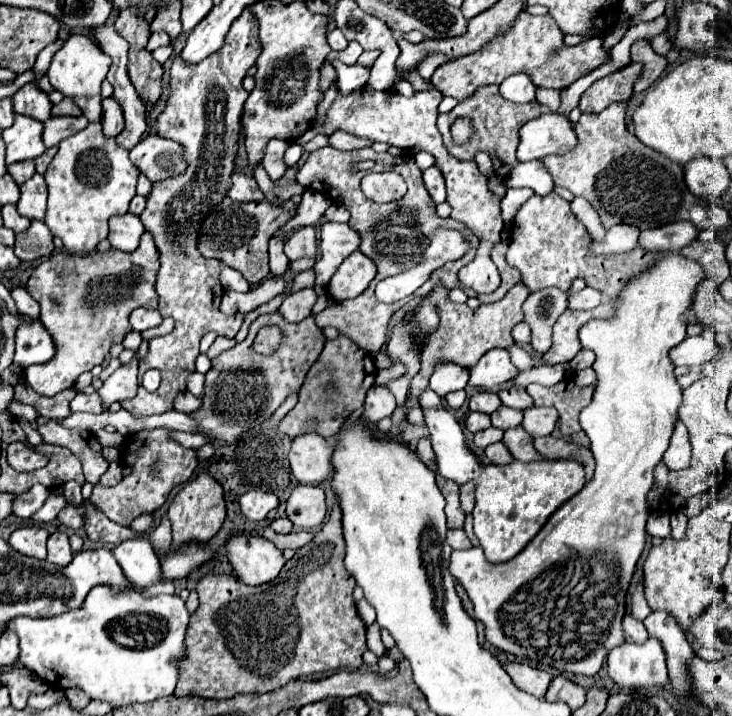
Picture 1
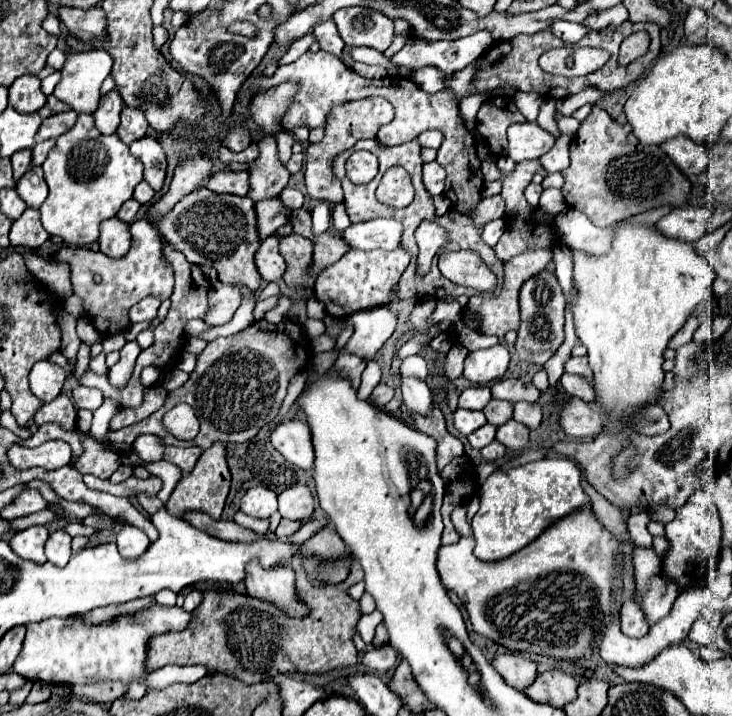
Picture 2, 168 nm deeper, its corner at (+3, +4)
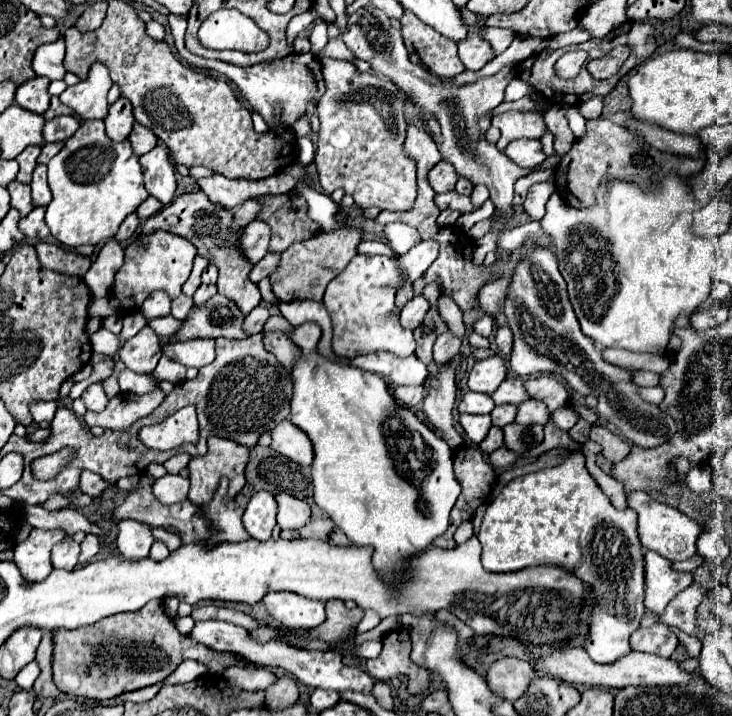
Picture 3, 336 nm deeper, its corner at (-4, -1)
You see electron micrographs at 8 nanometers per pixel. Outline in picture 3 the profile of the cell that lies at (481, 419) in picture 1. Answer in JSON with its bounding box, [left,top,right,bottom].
[460,414,492,444]

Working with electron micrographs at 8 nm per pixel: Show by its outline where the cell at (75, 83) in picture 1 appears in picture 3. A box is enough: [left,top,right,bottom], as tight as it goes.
[60,64,112,120]

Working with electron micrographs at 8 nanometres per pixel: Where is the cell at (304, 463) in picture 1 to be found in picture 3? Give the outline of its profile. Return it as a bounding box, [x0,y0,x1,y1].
[270,420,314,466]

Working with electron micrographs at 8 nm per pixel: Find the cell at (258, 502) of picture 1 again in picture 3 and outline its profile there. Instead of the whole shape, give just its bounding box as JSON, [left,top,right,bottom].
[242,492,276,542]

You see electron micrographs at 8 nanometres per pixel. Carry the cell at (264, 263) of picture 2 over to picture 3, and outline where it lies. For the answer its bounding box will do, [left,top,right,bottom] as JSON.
[248,254,280,284]

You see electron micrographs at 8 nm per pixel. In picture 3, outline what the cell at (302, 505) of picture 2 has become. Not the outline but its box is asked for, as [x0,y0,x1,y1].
[276,492,310,530]

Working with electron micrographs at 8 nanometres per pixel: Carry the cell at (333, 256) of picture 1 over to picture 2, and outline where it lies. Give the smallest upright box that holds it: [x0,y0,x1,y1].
[343,219,401,249]

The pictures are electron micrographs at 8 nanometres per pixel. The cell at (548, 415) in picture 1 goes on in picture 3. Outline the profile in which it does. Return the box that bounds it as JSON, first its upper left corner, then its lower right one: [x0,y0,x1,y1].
[516,398,550,424]

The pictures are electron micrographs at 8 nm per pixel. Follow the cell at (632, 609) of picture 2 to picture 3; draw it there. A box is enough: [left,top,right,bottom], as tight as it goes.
[630,624,678,658]

